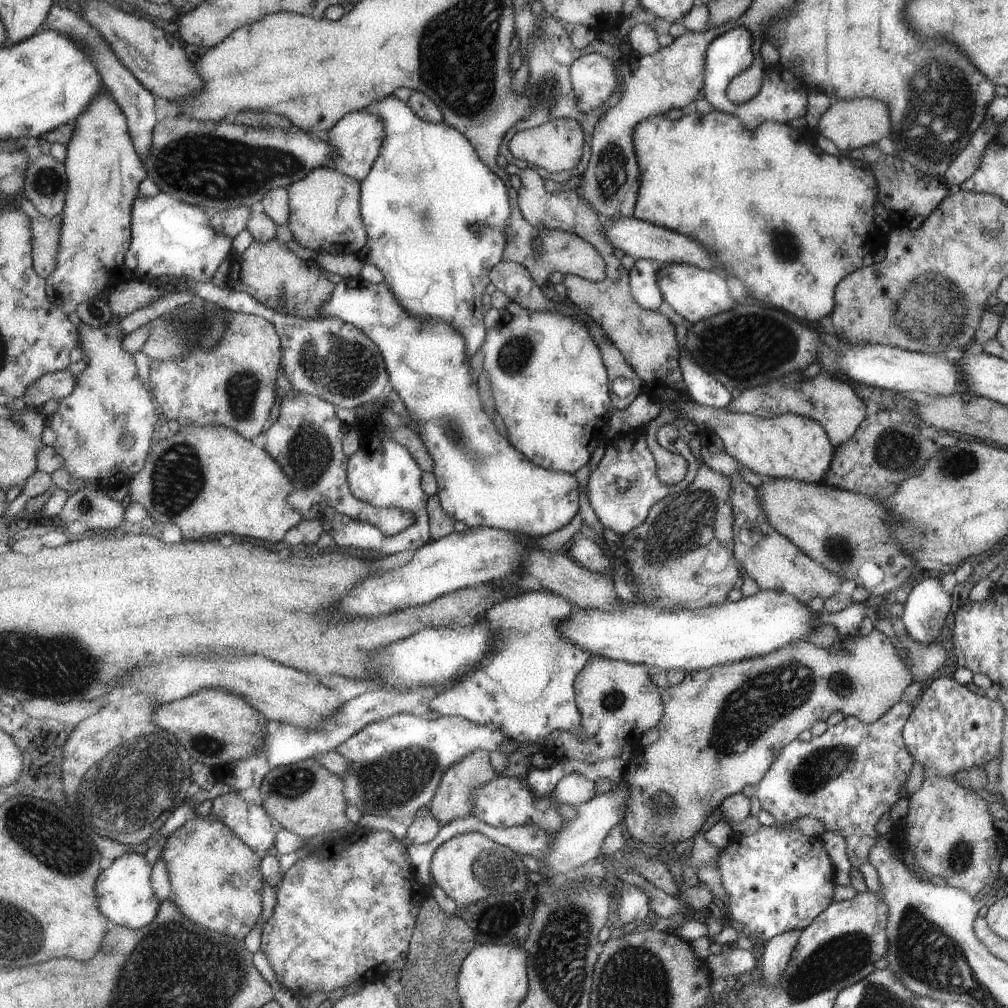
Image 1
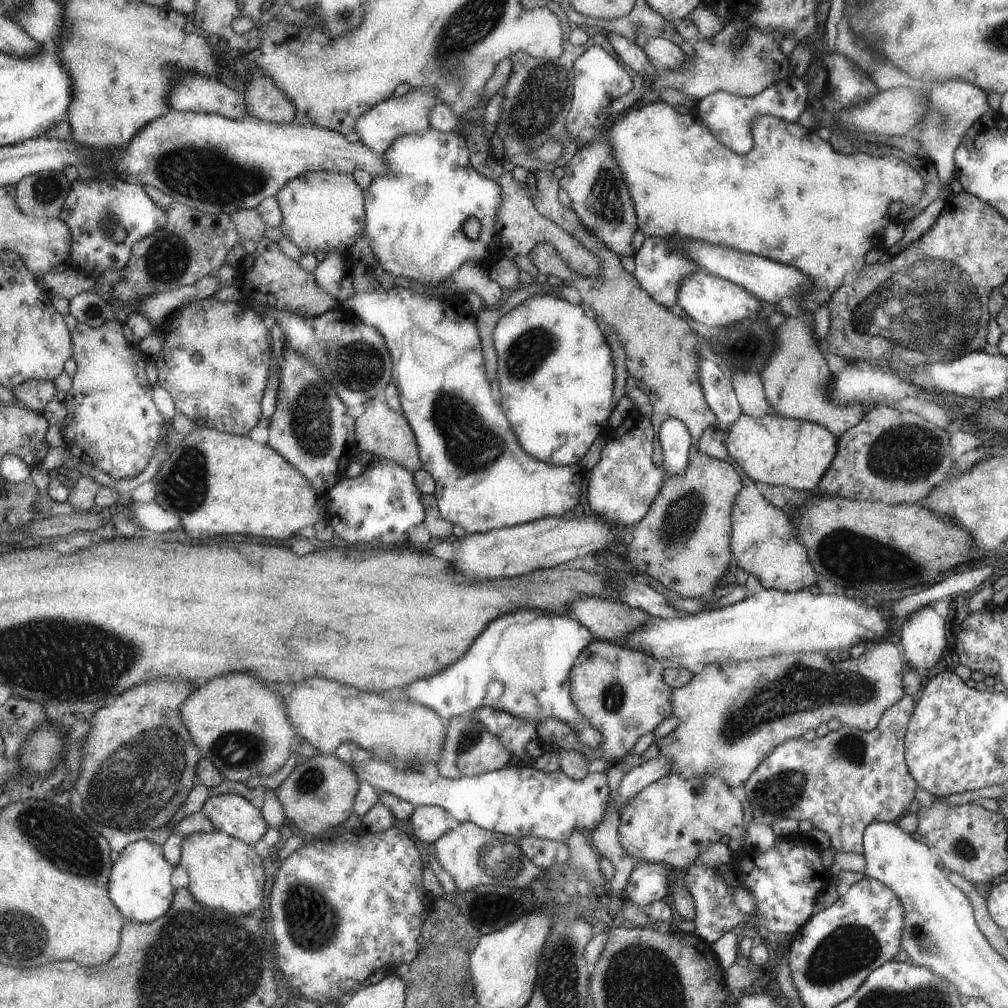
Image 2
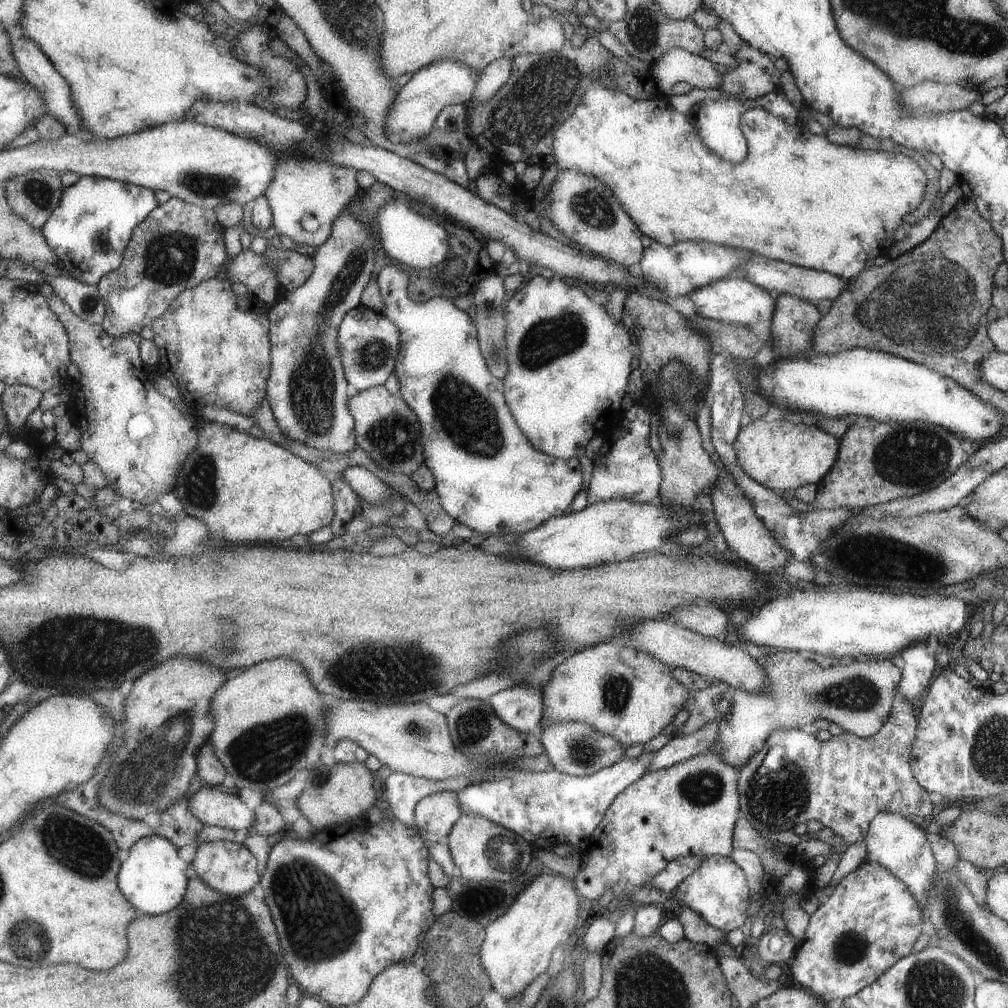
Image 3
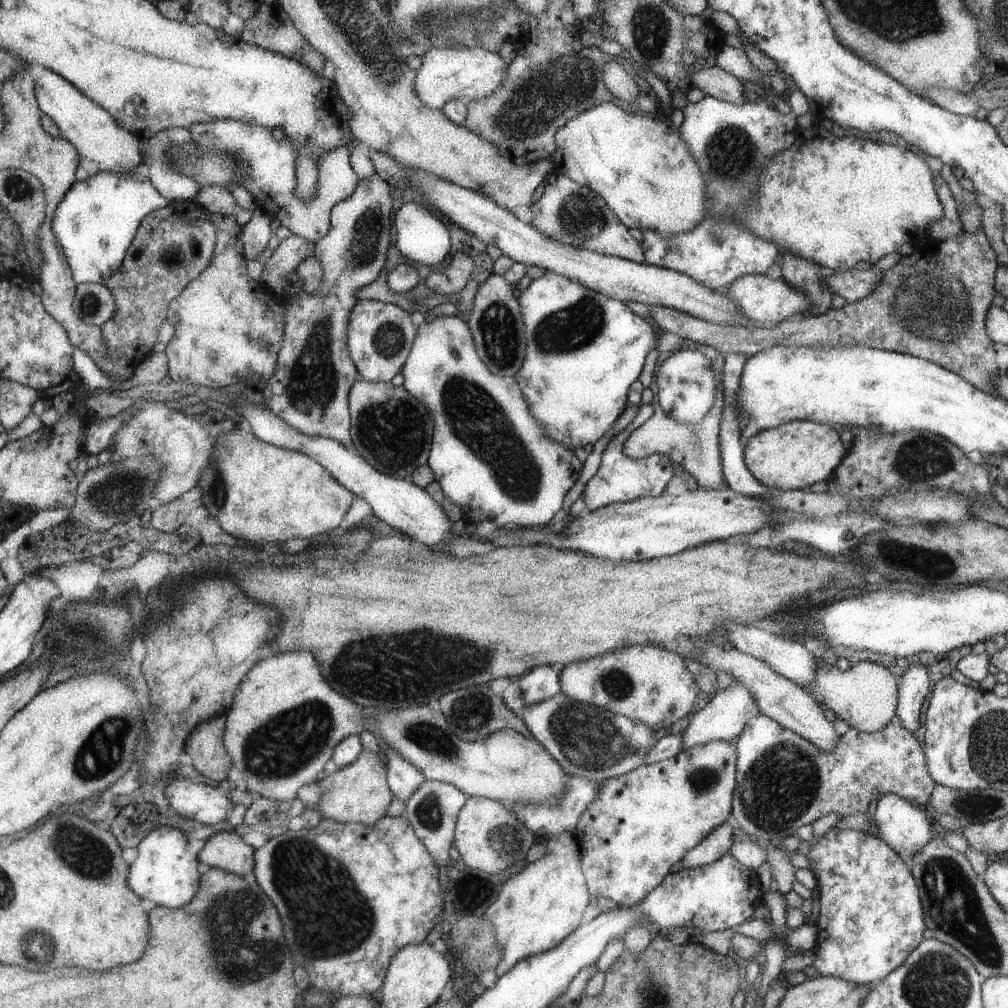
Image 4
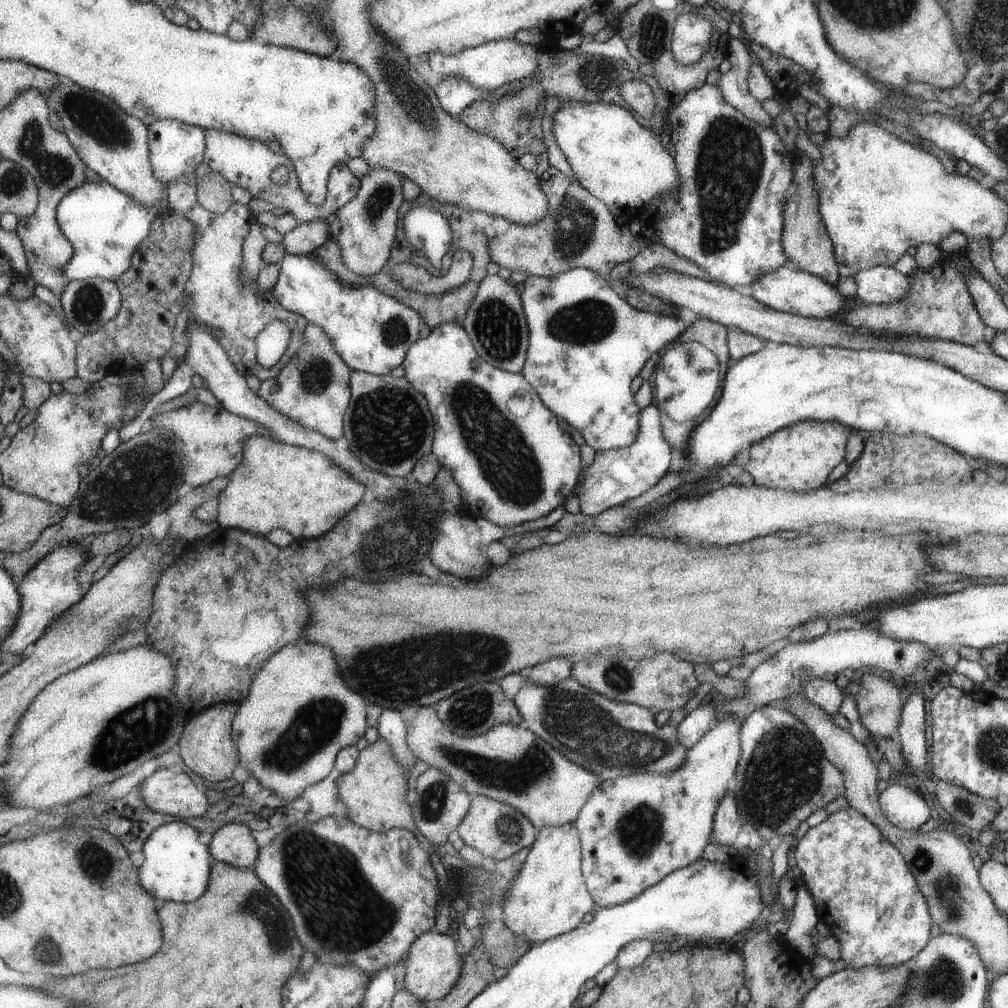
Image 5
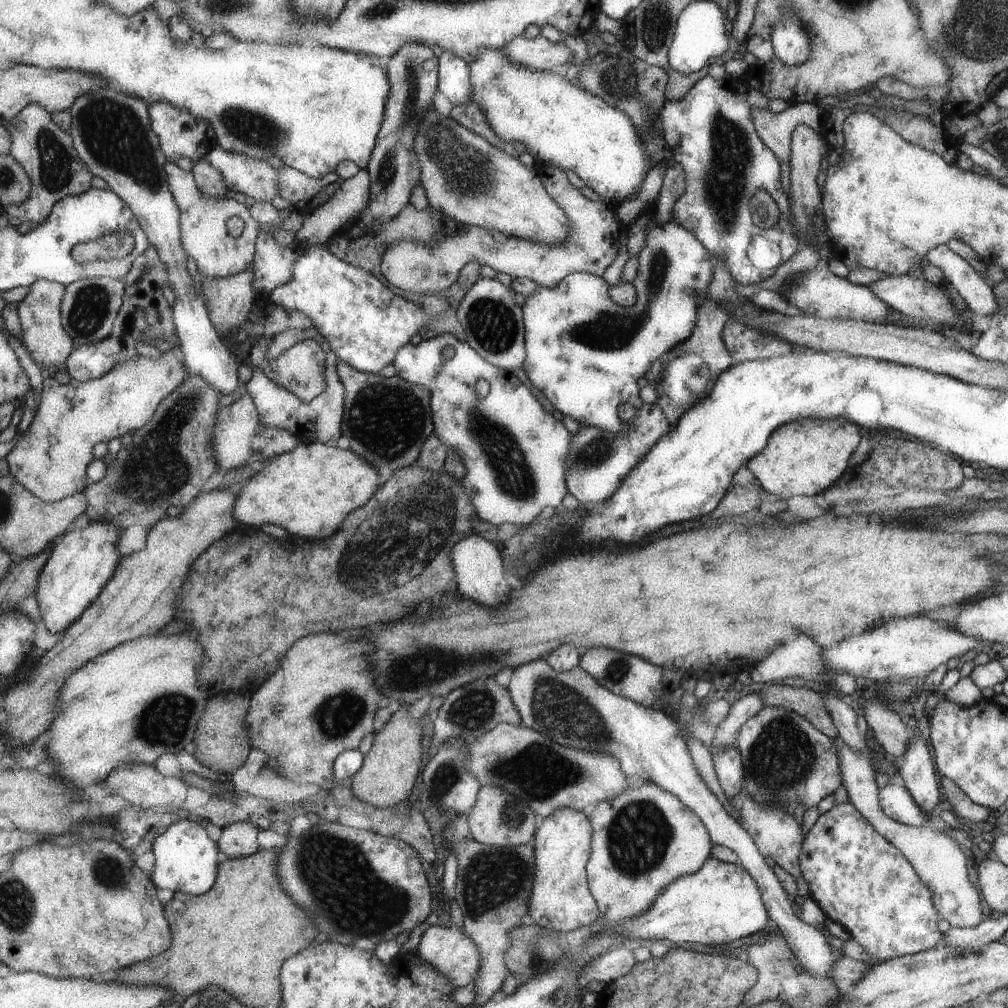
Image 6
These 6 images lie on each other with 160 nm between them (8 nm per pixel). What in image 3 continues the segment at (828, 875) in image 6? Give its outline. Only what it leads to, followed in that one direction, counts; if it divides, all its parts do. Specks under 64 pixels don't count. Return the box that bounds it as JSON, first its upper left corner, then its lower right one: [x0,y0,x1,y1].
[789,862,923,1004]

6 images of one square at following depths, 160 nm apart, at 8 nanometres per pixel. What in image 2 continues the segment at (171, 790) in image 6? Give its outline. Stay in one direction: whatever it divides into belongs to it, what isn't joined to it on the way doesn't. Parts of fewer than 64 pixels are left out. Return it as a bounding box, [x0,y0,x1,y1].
[201,793,268,846]

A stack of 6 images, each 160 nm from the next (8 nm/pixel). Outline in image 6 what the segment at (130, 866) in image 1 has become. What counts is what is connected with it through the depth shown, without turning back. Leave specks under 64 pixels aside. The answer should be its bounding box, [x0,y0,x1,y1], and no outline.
[151,820,218,895]

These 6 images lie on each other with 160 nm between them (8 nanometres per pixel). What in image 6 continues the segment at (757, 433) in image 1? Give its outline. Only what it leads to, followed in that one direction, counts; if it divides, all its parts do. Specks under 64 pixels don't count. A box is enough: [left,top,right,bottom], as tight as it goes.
[745,417,861,500]

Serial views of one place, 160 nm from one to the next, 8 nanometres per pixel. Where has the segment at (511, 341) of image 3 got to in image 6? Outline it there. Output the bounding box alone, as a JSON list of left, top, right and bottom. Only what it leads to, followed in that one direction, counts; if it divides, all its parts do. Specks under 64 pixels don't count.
[521,216,713,435]

